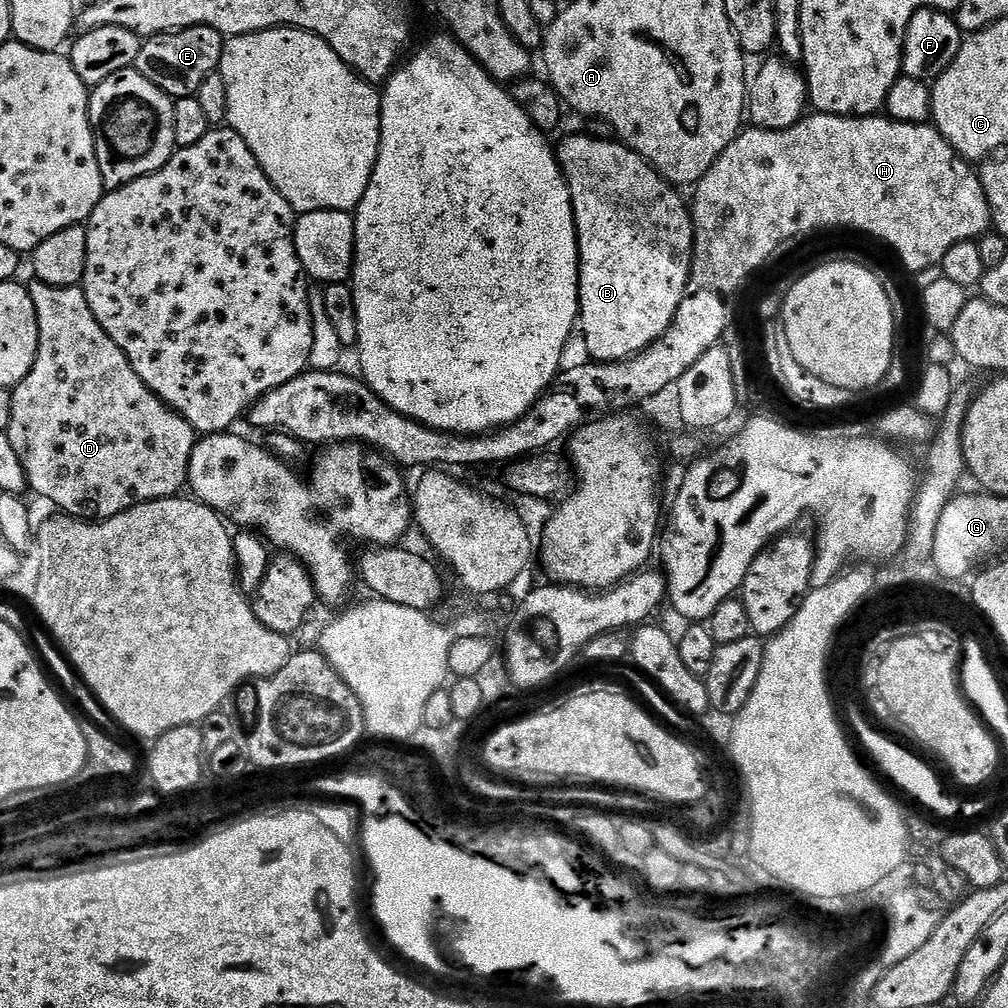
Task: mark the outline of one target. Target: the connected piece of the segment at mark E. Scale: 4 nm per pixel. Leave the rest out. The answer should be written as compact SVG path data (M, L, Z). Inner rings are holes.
M182 28L147 37L140 45L135 69L154 86L173 98L191 96L206 82L206 78L220 67L225 37L213 28Z

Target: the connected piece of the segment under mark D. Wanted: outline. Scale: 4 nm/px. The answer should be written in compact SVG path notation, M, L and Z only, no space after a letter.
M33 279L31 283L27 285L27 290L32 296L38 318L38 354L34 358L34 366L30 370L30 374L26 374L26 378L22 378L22 382L12 389L10 426L6 429L10 438L10 446L14 446L18 458L22 458L22 466L26 470L28 479L27 487L32 492L36 491L42 499L49 500L56 507L53 509L59 510L63 515L74 516L77 520L89 522L108 520L112 516L122 514L134 506L151 500L166 500L175 497L179 493L176 491L180 487L183 489L188 483L190 454L196 445L198 433L190 426L190 422L186 422L175 410L169 408L167 404L163 404L146 386L146 382L142 382L142 378L138 378L138 374L134 370L134 366L130 366L126 354L122 354L122 350L112 341L110 334L106 334L106 330L102 330L98 318L94 318L94 314L90 310L90 302L86 302L83 287L59 288L43 284L37 279Z

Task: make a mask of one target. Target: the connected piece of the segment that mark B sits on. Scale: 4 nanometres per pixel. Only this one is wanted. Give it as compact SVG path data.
M568 136L561 144L558 144L556 159L559 160L560 168L564 171L566 182L570 186L578 242L580 243L580 319L578 328L581 333L584 331L584 344L594 359L619 362L630 360L639 352L645 352L654 341L662 338L662 334L666 334L666 330L674 322L674 316L678 314L678 306L688 289L688 279L692 273L692 246L696 242L696 235L692 229L692 213L689 205L676 193L679 191L627 144L612 140L599 140L596 136Z

